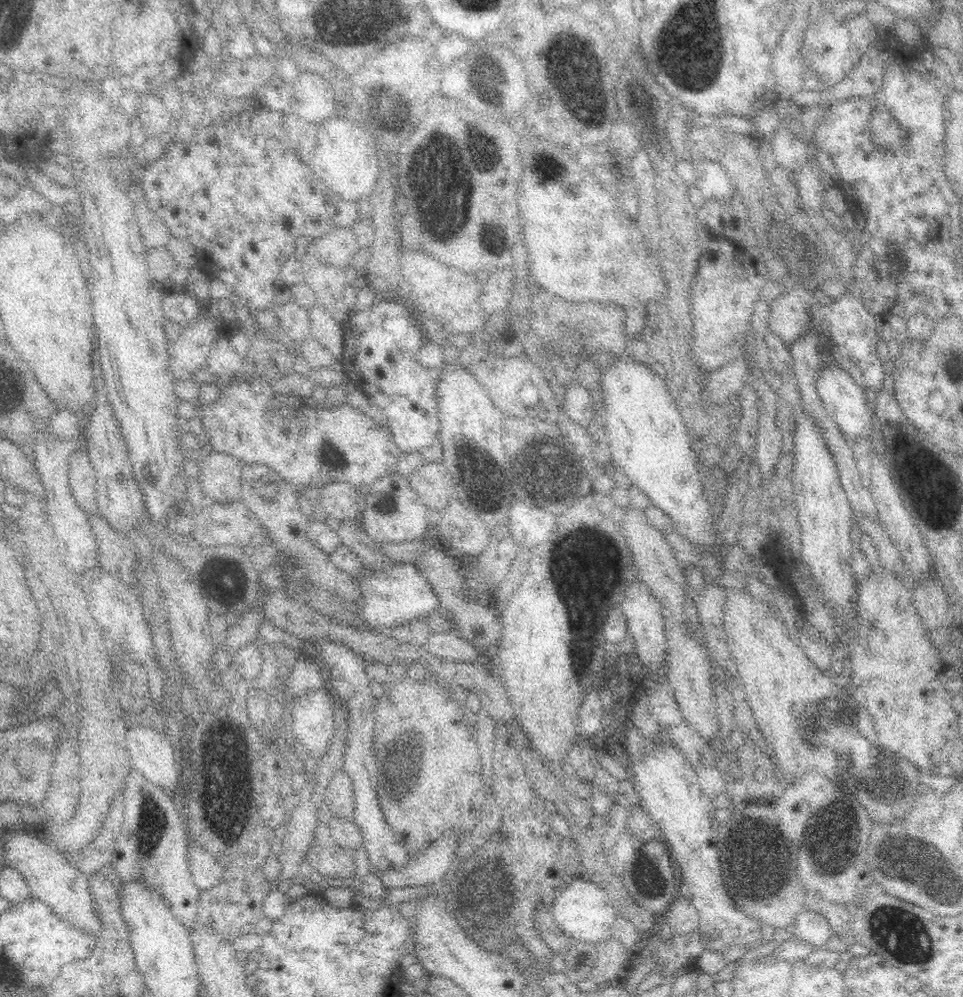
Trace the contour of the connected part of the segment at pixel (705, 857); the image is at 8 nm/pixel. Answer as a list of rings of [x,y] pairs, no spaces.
[[[647,741],[644,750],[637,759],[632,759],[630,775],[636,791],[638,806],[650,812],[654,822],[666,834],[667,849],[674,866],[678,869],[681,885],[688,894],[691,904],[696,907],[700,927],[698,934],[673,934],[672,945],[664,945],[655,923],[643,923],[642,940],[639,952],[634,957],[623,975],[644,961],[646,955],[658,956],[658,967],[655,972],[662,972],[668,981],[677,976],[688,974],[697,966],[700,956],[707,951],[718,953],[718,950],[730,944],[758,944],[758,924],[738,912],[730,898],[726,896],[722,884],[720,850],[718,849],[718,828],[716,818],[717,806],[708,795],[703,794],[698,783],[697,764],[689,760],[684,751],[672,741]]]

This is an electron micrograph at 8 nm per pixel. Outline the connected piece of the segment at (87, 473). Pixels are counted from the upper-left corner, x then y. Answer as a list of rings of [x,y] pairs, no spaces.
[[[71,454],[68,464],[69,484],[72,486],[72,494],[78,500],[78,506],[84,510],[88,504],[86,502],[94,502],[96,494],[96,475],[95,470],[90,466],[88,454]]]

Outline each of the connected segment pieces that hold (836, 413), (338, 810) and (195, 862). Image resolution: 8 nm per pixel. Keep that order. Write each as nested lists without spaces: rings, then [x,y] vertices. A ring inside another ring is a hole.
[[[824,366],[816,372],[816,390],[820,404],[826,408],[826,414],[836,422],[839,431],[848,445],[853,445],[862,438],[868,438],[870,434],[870,424],[868,424],[868,402],[864,390],[850,378],[848,372],[842,368],[838,370],[836,366]]]
[[[344,771],[344,774],[334,776],[327,786],[324,794],[324,800],[328,805],[328,809],[332,815],[344,820],[354,818],[354,787],[352,777]]]
[[[188,836],[186,840],[187,850],[187,864],[189,867],[190,877],[192,877],[195,887],[200,890],[207,890],[216,887],[220,882],[223,875],[222,867],[215,862],[215,858],[208,853],[204,848],[199,846],[199,843]]]

